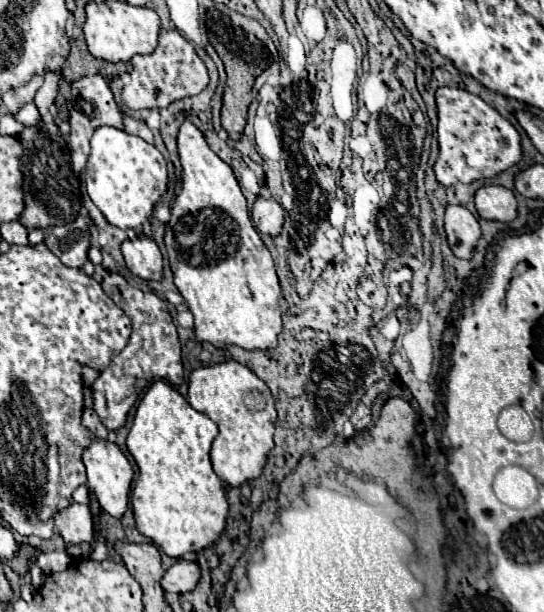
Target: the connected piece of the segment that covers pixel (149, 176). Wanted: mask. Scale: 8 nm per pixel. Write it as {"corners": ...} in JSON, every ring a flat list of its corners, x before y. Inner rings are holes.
{"corners":[[103,126,95,130,91,138,91,156,87,160,85,184,89,198,113,226,121,230,137,228,153,214,155,204,167,192,167,162,163,154,143,138]]}

